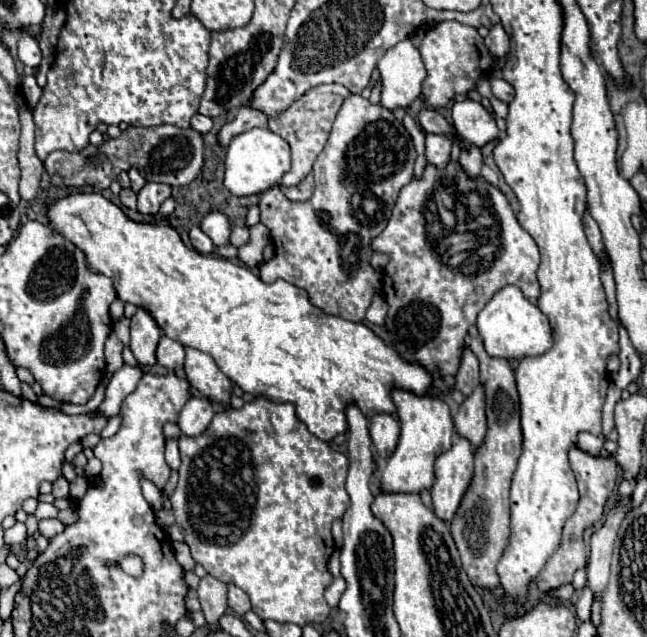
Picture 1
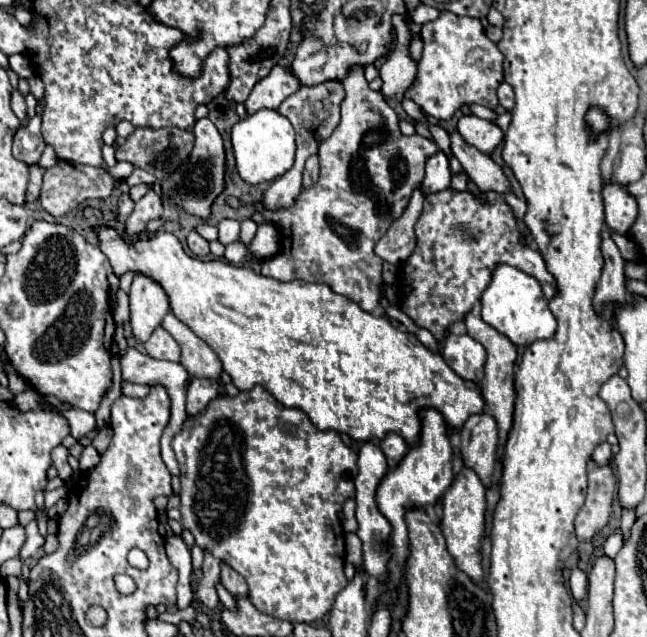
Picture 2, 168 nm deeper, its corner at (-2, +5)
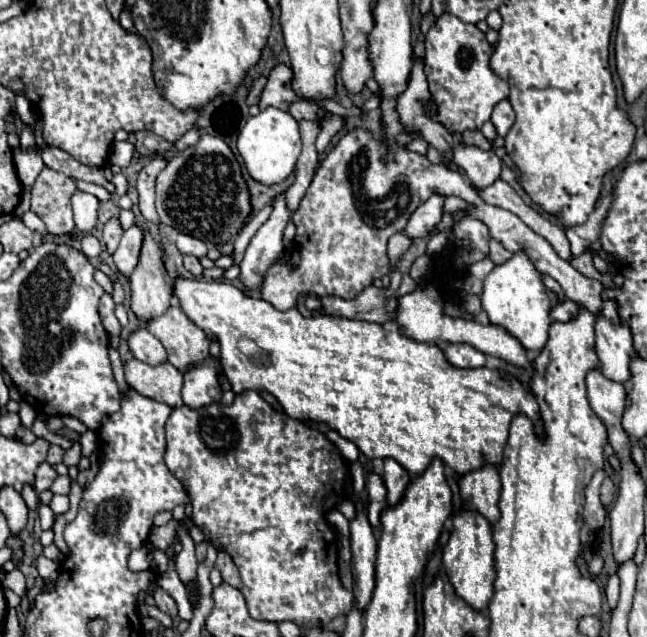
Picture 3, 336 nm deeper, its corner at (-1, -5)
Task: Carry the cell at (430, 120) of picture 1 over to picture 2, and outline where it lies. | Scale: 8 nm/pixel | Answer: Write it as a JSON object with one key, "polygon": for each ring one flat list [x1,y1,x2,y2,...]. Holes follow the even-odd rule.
{"polygon":[[458,132,450,134,450,148,452,154,460,160,464,172,472,178,472,182,480,190,494,190,494,192,506,192,510,188,510,182,506,180,502,168,492,162,488,154,482,154,480,150,472,148]]}

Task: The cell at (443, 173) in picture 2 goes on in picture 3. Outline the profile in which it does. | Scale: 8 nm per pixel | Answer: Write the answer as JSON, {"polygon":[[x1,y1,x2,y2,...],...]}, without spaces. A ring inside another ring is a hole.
{"polygon":[[435,194,435,198,429,198,423,206,419,206,411,214,407,226,403,228,403,236,407,236,409,240,429,236,441,222,441,216,443,216,443,198]]}

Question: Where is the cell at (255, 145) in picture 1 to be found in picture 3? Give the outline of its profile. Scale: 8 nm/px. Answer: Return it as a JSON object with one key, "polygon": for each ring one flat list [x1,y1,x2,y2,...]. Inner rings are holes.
{"polygon":[[265,108,257,116,251,116,239,132,237,148,245,160,249,174,261,184,279,184,283,182,297,164,301,154,301,136,297,120,279,108]]}

